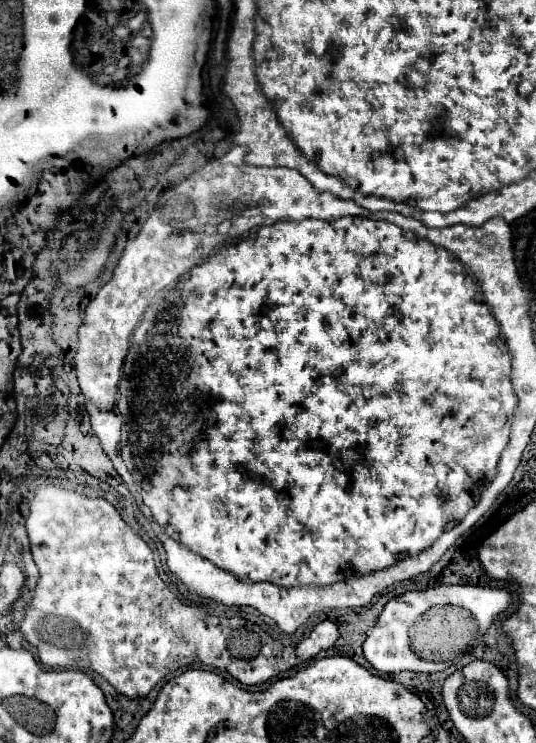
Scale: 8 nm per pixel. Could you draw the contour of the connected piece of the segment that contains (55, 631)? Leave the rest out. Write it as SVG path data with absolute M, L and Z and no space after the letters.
M39 485L31 499L27 533L41 579L33 603L21 623L23 637L39 649L43 665L93 669L129 699L145 697L163 677L167 677L167 673L195 663L227 671L243 685L259 685L283 671L307 663L317 653L333 647L339 639L337 625L333 621L321 621L297 647L285 647L259 625L241 617L215 617L197 605L181 603L157 575L149 545L133 533L117 509L101 497L89 499L57 485Z

